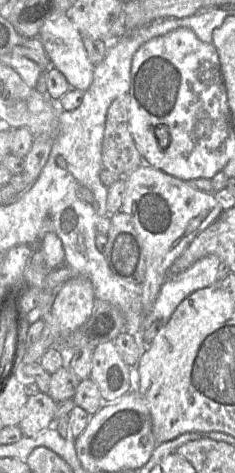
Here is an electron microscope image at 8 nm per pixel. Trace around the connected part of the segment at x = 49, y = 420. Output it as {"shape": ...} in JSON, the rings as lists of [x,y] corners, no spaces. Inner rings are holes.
{"shape":[[[39,392],[29,396],[24,414],[18,423],[23,436],[33,436],[54,425],[56,401],[47,393]]]}

